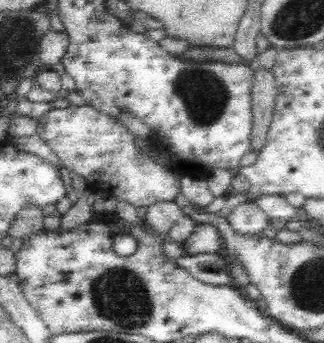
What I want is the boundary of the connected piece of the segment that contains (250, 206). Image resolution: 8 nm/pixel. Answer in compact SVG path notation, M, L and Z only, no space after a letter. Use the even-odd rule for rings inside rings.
M248 201L234 207L227 216L227 221L236 233L256 236L269 226L270 217L256 201Z

